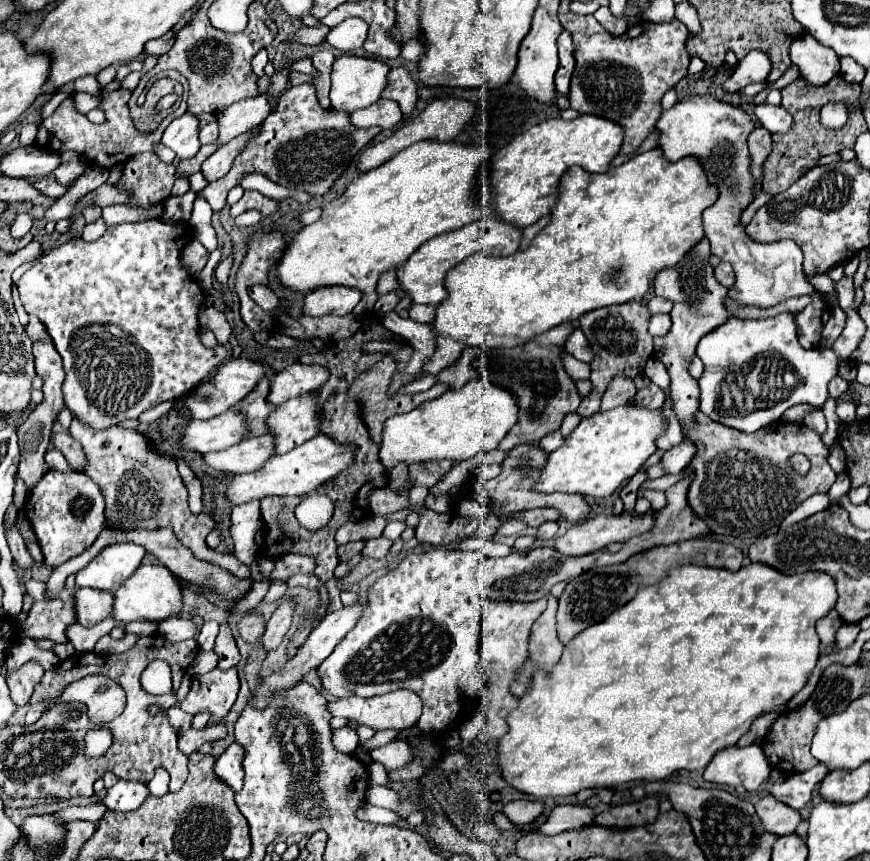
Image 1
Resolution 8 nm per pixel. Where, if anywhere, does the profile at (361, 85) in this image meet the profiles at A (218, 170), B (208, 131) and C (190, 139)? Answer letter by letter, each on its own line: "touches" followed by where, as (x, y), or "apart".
A: apart
B: apart
C: apart

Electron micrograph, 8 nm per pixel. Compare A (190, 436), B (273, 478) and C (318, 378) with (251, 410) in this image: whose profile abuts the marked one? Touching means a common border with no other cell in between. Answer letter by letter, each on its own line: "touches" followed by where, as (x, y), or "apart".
A: touches (244, 419)
B: apart
C: touches (268, 393)

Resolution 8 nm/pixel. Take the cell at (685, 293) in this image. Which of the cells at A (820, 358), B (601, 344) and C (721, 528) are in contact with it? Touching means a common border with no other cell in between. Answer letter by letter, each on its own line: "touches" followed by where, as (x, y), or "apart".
A: touches (708, 333)
B: touches (653, 346)
C: touches (693, 420)

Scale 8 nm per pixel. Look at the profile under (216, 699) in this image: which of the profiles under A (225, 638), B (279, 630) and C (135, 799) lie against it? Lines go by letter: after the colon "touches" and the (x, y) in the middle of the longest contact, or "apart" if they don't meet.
A: touches (226, 669)
B: apart
C: apart

